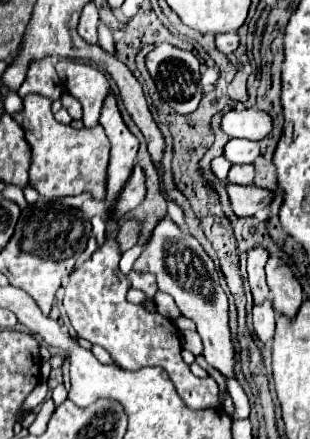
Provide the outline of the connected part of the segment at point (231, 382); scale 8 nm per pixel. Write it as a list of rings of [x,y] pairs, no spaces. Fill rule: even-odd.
[[[224,375],[222,376],[227,383],[228,391],[235,406],[232,419],[239,420],[248,418],[251,411],[251,404],[243,388],[235,379],[228,379],[227,377],[224,377]]]

